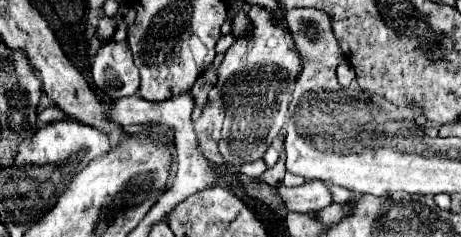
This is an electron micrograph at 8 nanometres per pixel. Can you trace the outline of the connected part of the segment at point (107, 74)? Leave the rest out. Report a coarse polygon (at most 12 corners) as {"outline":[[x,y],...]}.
{"outline":[[127,42],[103,44],[93,80],[111,98],[139,92]]}

